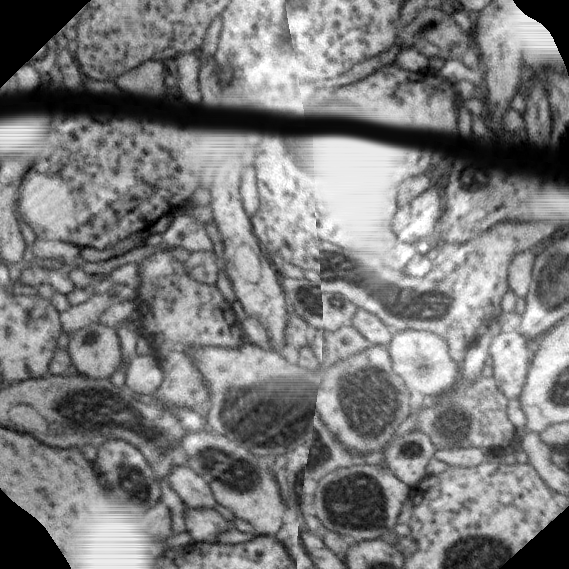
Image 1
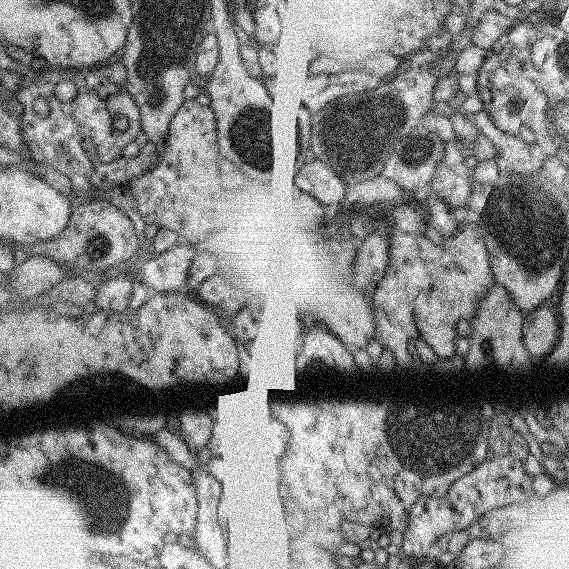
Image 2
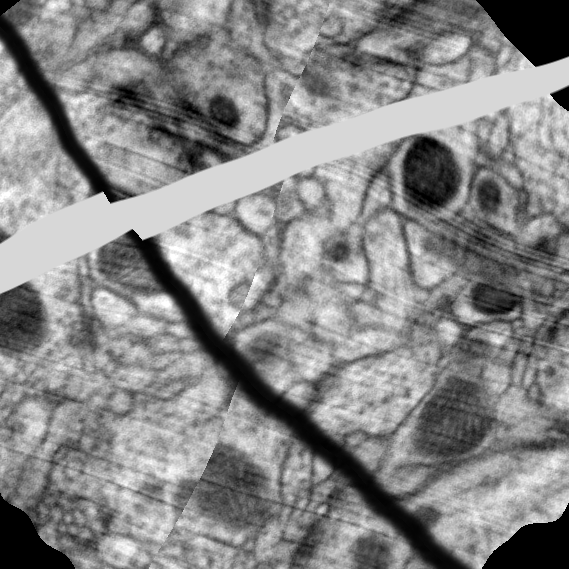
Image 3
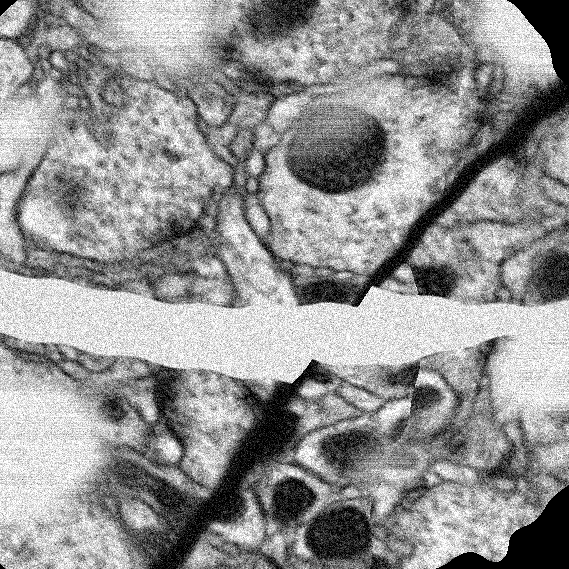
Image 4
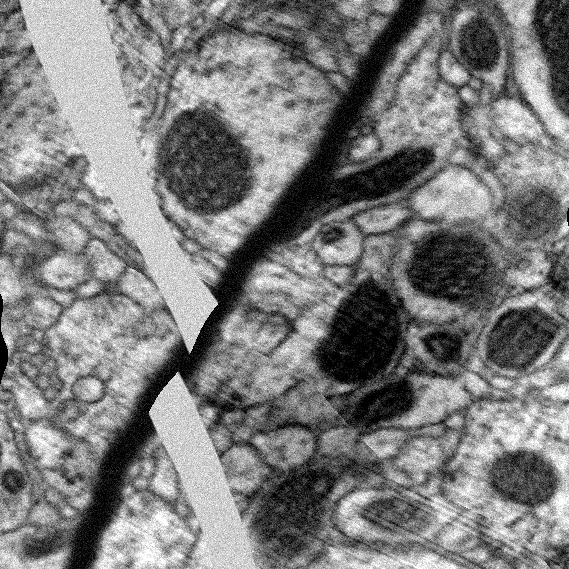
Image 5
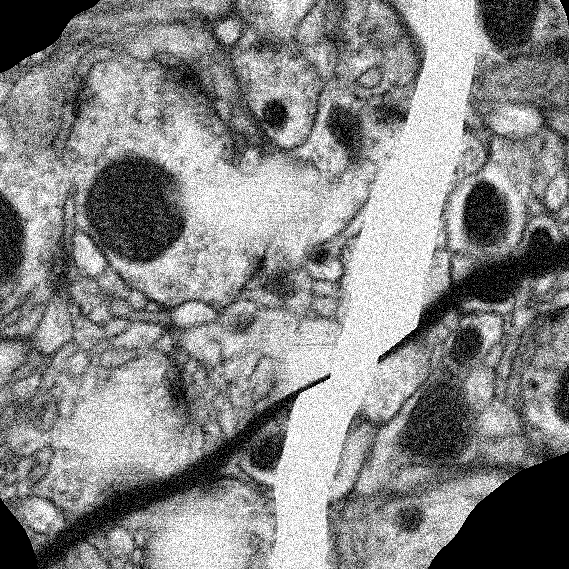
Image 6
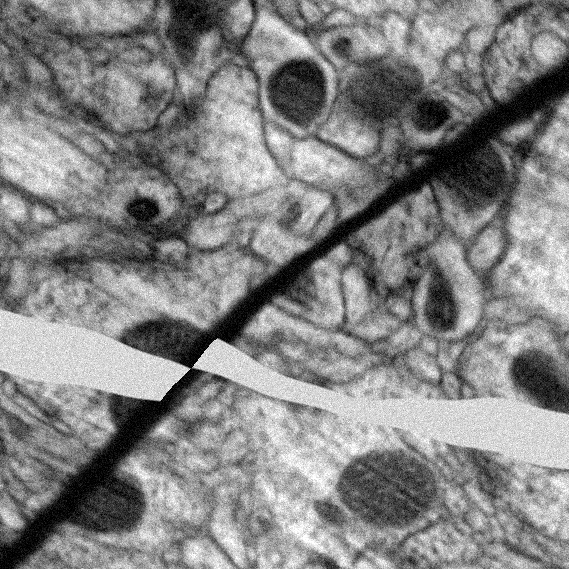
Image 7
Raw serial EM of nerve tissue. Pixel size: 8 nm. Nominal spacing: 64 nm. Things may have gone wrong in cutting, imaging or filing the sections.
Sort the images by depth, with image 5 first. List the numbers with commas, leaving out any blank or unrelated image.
5, 1, 4, 6, 3, 7, 2

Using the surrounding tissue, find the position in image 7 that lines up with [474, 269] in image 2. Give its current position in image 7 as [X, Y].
[421, 198]

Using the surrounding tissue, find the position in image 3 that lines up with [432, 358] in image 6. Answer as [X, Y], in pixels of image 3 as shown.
[437, 371]

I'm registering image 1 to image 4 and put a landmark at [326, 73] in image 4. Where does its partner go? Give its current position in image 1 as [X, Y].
[324, 67]

